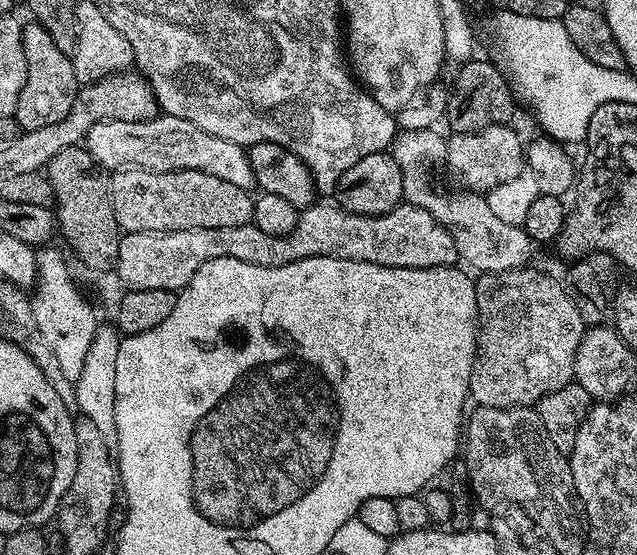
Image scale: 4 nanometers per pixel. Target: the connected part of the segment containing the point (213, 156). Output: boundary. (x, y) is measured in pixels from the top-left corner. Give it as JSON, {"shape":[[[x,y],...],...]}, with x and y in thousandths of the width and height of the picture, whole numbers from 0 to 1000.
{"shape":[[[250,204],[231,220],[207,216],[170,216],[144,223],[137,238],[132,261],[138,276],[154,290],[155,299],[177,310],[193,303],[212,306],[237,306],[239,310],[270,310],[272,306],[306,306],[327,310],[327,317],[345,317],[345,324],[358,324],[358,332],[370,332],[370,339],[389,344],[400,341],[396,295],[389,288],[386,270],[364,252],[345,252],[345,245],[333,245],[333,238],[320,238],[320,231],[308,231],[308,223],[295,223],[295,216],[283,216],[268,205]]]}

